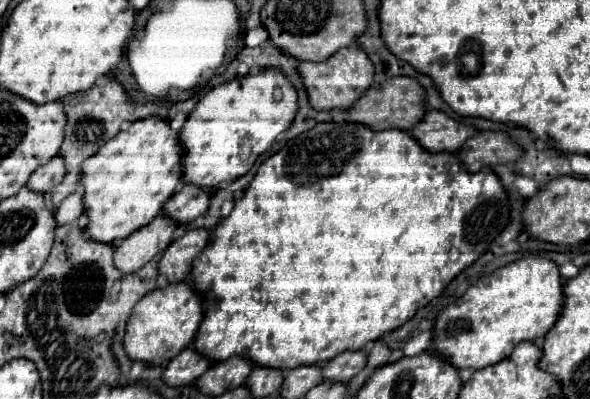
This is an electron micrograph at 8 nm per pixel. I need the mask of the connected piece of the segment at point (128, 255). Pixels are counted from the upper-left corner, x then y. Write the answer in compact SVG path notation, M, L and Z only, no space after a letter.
M156 216L148 226L136 230L120 244L116 244L114 266L122 274L138 272L146 262L160 256L168 248L176 228L178 226L166 216Z

